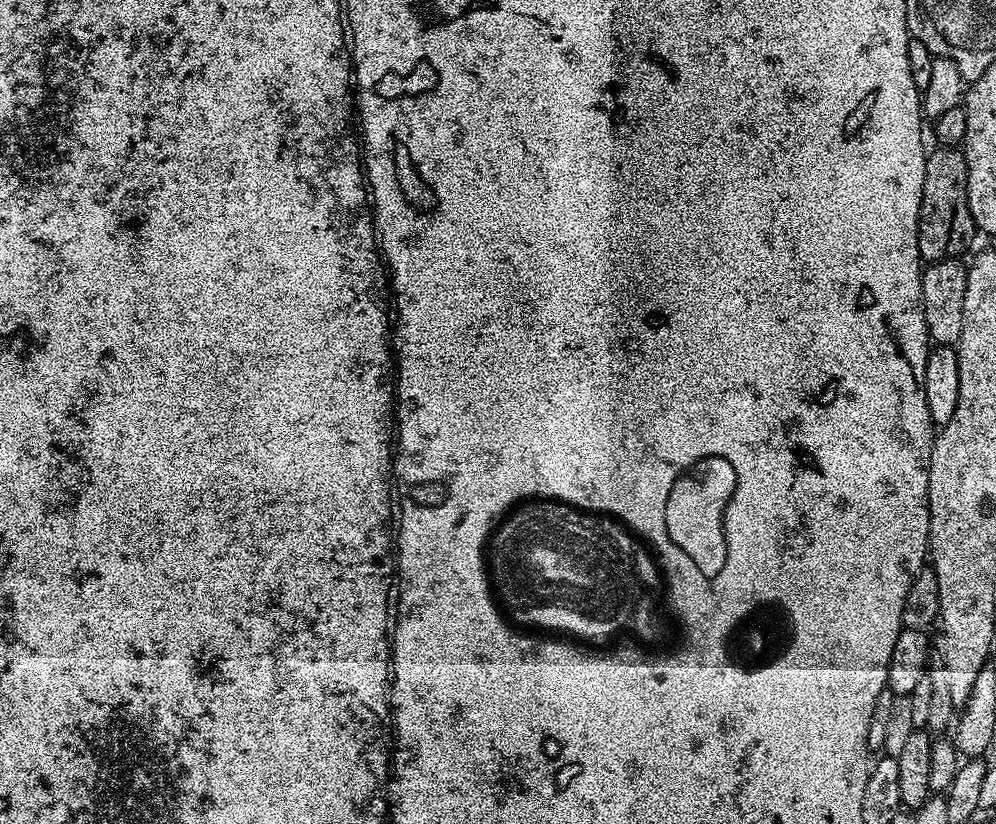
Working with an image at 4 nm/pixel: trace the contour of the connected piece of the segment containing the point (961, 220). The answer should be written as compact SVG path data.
M936 146L936 149L929 151L924 157L924 181L922 182L922 202L920 203L920 225L918 226L918 250L921 261L931 262L934 260L955 260L963 257L963 252L972 244L972 239L977 239L978 233L974 226L974 218L970 218L970 206L966 202L966 158L963 151L956 146Z

